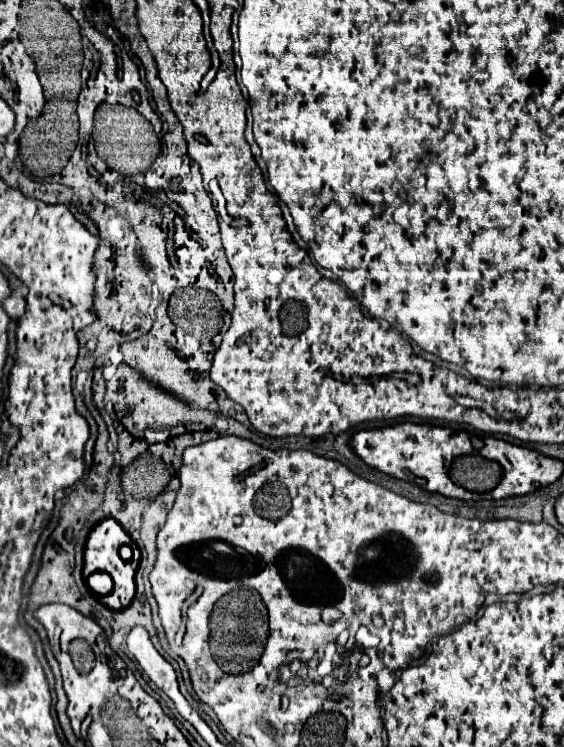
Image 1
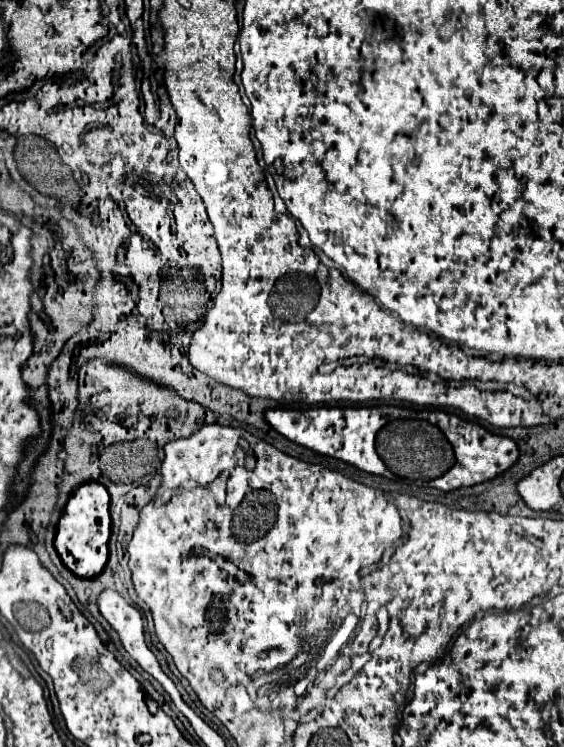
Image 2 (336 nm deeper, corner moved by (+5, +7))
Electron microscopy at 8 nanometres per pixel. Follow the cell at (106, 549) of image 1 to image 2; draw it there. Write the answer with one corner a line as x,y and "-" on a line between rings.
98,481
84,483
82,487
74,489
74,495
70,495
68,503
64,505
62,517
56,525
56,537
54,547
62,559
62,563
78,577
96,577
106,561
108,561
108,543
102,543
102,539
94,539
94,535
110,535
110,495
106,487

